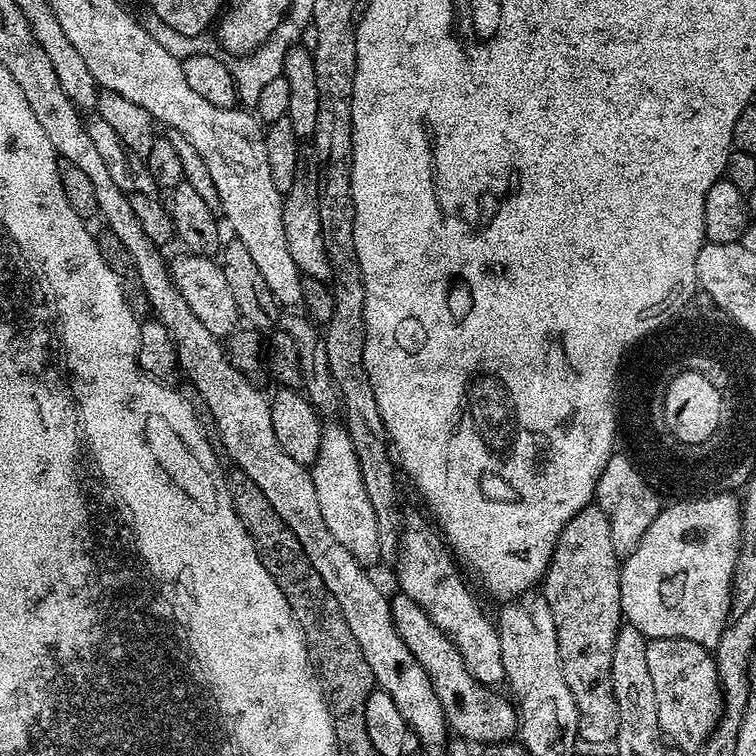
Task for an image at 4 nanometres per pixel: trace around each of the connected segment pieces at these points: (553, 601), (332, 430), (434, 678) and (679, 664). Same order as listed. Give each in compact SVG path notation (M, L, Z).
M598 506L578 510L562 530L554 546L552 561L548 563L548 573L542 581L544 603L550 614L554 614L554 630L558 638L560 655L560 676L566 678L570 694L574 694L576 709L580 715L579 739L588 744L611 745L618 734L618 702L614 702L614 690L610 678L610 662L614 658L614 642L622 623L620 610L620 570L621 557L614 550L610 539L608 515Z
M325 423L320 430L320 445L316 460L310 466L314 491L318 494L318 510L322 510L322 518L330 534L354 554L359 564L371 566L375 560L381 559L380 539L378 538L378 522L374 518L374 506L370 506L370 498L366 494L366 486L362 486L362 470L358 466L358 458L354 454L354 446L350 442L350 434L343 423Z
M403 594L393 595L390 600L392 606L392 621L410 654L418 658L422 670L430 678L434 686L434 694L438 694L440 705L444 711L444 721L448 723L449 729L454 730L459 739L475 742L481 740L484 746L493 744L506 744L513 739L512 735L518 732L518 712L511 699L503 700L499 691L491 687L479 684L473 676L468 673L456 644L414 602L410 597Z
M658 638L648 641L646 663L650 666L654 694L658 697L658 726L661 733L671 747L680 748L686 754L699 753L710 734L716 731L716 723L724 713L724 693L713 653L698 642Z

